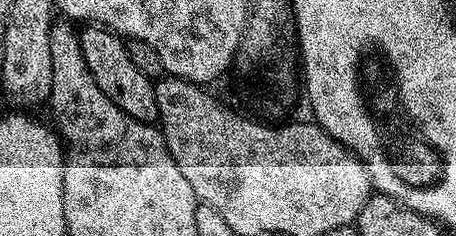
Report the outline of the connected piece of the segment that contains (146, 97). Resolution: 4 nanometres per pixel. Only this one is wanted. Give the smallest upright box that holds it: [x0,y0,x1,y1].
[79,26,160,124]

